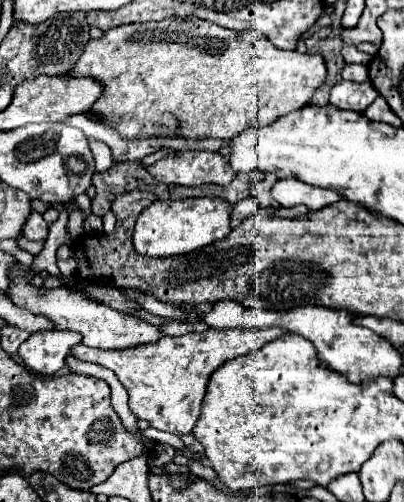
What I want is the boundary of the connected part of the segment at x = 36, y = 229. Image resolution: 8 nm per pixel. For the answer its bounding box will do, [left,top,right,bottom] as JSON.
[22,211,48,241]

